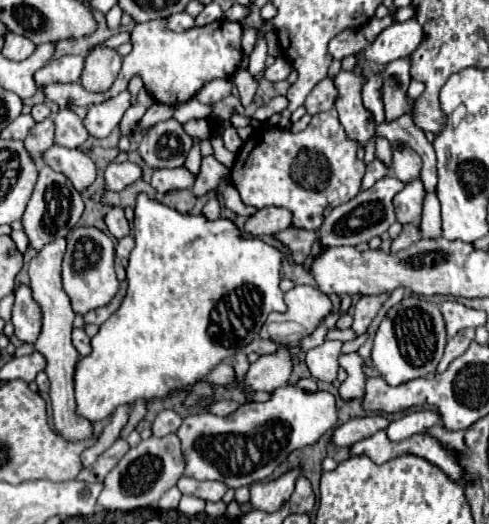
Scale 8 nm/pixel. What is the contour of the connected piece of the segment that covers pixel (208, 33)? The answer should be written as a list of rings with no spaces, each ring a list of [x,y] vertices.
[[[229,19],[213,21],[205,27],[193,27],[181,33],[165,29],[165,21],[149,21],[135,25],[131,31],[131,43],[133,51],[123,57],[123,69],[119,77],[115,79],[113,87],[105,93],[89,93],[83,89],[81,83],[51,83],[41,87],[45,97],[59,107],[73,107],[73,105],[93,105],[101,103],[103,99],[115,97],[117,93],[127,89],[127,83],[133,75],[141,75],[145,87],[151,91],[157,103],[167,105],[179,105],[189,101],[207,81],[217,77],[231,77],[231,73],[237,69],[243,51],[241,51],[241,25],[233,23]]]

